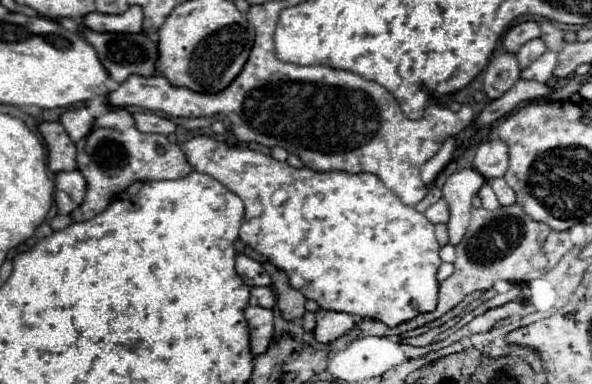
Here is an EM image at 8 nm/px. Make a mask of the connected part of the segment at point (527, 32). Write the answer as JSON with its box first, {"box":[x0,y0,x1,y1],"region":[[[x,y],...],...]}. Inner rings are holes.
{"box":[502,21,540,53],"region":[[[524,21],[524,23],[518,23],[506,31],[506,35],[502,39],[502,47],[508,53],[518,53],[518,49],[524,43],[528,43],[536,37],[540,37],[540,25],[536,21]]]}

